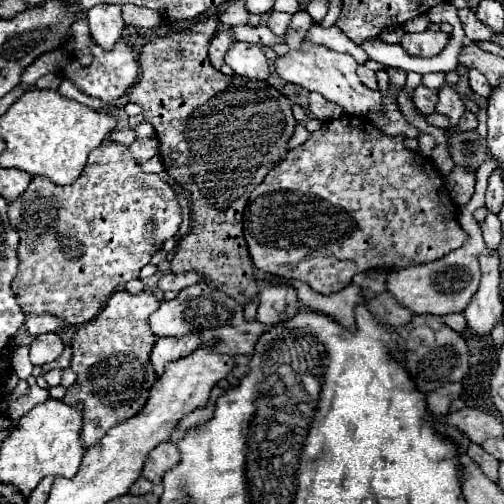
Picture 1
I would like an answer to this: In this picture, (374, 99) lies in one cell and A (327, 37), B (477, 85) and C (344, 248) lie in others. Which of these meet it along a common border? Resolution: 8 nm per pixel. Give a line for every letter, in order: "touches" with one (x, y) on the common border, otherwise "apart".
A: touches (331, 49)
B: apart
C: touches (356, 115)

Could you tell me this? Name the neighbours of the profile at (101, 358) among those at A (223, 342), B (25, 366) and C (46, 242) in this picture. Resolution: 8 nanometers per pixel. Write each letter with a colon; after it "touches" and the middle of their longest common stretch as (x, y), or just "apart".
A: touches (147, 322)
B: apart
C: touches (101, 308)

